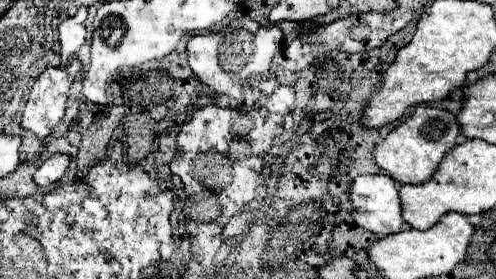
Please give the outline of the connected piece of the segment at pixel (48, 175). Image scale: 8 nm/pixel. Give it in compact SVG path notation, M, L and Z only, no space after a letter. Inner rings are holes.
M55 153L55 155L51 155L51 157L35 171L35 175L33 175L35 183L37 183L39 187L49 187L49 185L57 183L57 181L63 177L63 173L67 171L69 163L71 163L71 159L69 159L67 153Z

